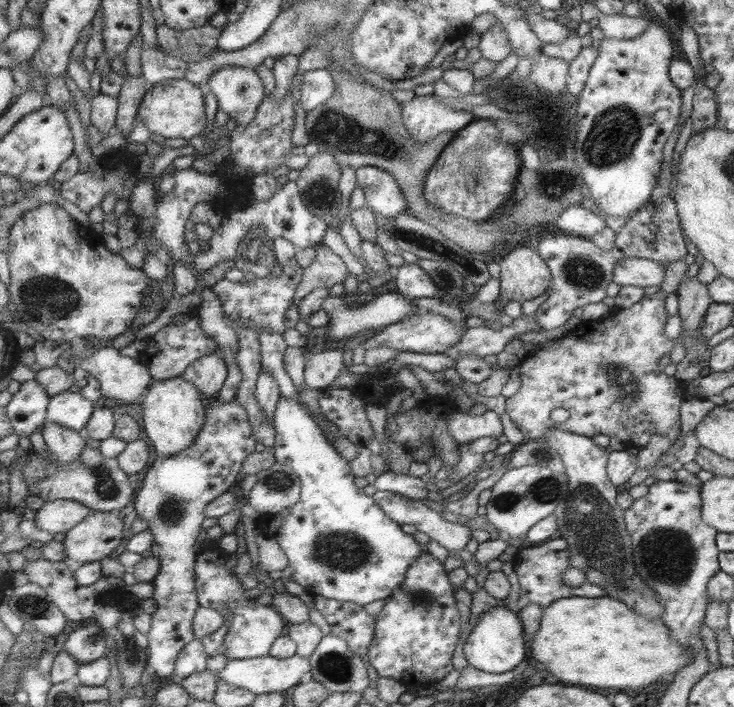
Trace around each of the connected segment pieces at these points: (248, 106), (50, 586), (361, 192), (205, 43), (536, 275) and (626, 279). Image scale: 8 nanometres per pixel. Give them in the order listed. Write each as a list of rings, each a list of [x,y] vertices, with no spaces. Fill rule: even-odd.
[[[221,66],[205,80],[203,92],[211,91],[220,108],[233,118],[236,125],[245,126],[255,116],[259,102],[265,98],[263,84],[254,69],[241,66]]]
[[[38,559],[36,561],[27,560],[20,571],[30,575],[30,582],[35,582],[37,586],[41,586],[41,588],[45,590],[49,600],[61,610],[63,616],[65,616],[68,621],[82,621],[80,624],[88,622],[89,618],[94,616],[95,604],[97,601],[96,597],[100,593],[109,589],[124,587],[124,583],[120,578],[104,575],[93,582],[93,584],[83,587],[78,584],[73,573],[69,570],[67,565],[63,564],[63,561],[53,562],[43,559]]]
[[[361,166],[354,169],[357,201],[381,216],[395,216],[408,209],[405,197],[395,179],[376,166]]]
[[[165,24],[155,26],[158,45],[163,49],[183,54],[205,54],[216,48],[217,36],[225,25],[214,27],[210,24],[185,30],[171,29]]]
[[[517,248],[497,259],[501,268],[499,301],[495,307],[502,308],[509,301],[523,303],[544,294],[550,284],[550,271],[536,250]]]
[[[623,258],[613,268],[612,282],[619,287],[639,288],[658,286],[663,282],[665,269],[662,264],[643,258]]]

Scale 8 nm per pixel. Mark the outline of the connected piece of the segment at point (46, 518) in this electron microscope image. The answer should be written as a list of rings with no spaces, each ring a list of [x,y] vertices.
[[[72,500],[44,501],[36,510],[35,527],[53,536],[63,535],[81,522],[91,510],[83,503]]]

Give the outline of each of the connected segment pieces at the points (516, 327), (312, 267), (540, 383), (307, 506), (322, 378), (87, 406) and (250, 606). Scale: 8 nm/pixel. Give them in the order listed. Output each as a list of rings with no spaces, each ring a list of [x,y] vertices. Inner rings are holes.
[[[524,315],[520,318],[512,320],[510,326],[502,326],[499,330],[491,330],[491,328],[483,326],[475,326],[475,328],[467,328],[461,338],[457,338],[457,342],[443,350],[443,353],[453,360],[463,357],[463,355],[477,355],[480,357],[486,354],[497,354],[503,350],[503,346],[516,338],[517,334],[529,332],[529,330],[539,330],[539,324],[531,318],[527,320]]]
[[[320,244],[314,248],[311,264],[302,270],[299,285],[293,292],[292,304],[297,307],[309,292],[317,288],[329,289],[334,284],[343,283],[347,278],[348,272],[341,258],[333,254],[327,246]]]
[[[655,296],[645,297],[639,300],[639,302],[635,302],[632,306],[629,306],[629,308],[614,309],[614,311],[610,312],[610,316],[605,318],[605,320],[601,320],[601,322],[581,322],[577,328],[564,333],[562,337],[556,339],[555,343],[549,345],[549,347],[543,346],[543,349],[536,347],[534,353],[527,355],[527,357],[523,358],[517,364],[521,385],[513,396],[505,399],[504,413],[509,416],[511,422],[513,422],[527,439],[537,439],[541,437],[545,431],[549,431],[549,429],[561,429],[561,431],[569,431],[588,437],[593,437],[596,434],[605,434],[605,436],[609,438],[620,440],[621,443],[632,442],[635,447],[643,447],[645,444],[649,443],[651,434],[661,434],[661,436],[665,436],[667,440],[672,442],[677,438],[679,426],[681,426],[681,422],[679,421],[679,404],[681,404],[683,400],[684,385],[674,377],[666,376],[661,367],[657,365],[659,358],[663,356],[663,354],[669,354],[673,347],[673,343],[665,336],[663,330],[667,317],[668,315],[664,310],[663,299],[656,298]],[[554,408],[564,408],[567,410],[567,414],[569,414],[567,419],[559,423],[555,423],[551,420],[549,414],[551,414],[551,410]]]
[[[280,397],[273,412],[275,441],[272,451],[278,463],[290,466],[300,480],[299,500],[290,507],[271,515],[262,530],[281,548],[287,558],[287,565],[293,568],[292,581],[303,586],[312,596],[353,602],[364,605],[373,600],[387,599],[392,590],[403,582],[407,566],[425,551],[410,534],[403,533],[399,525],[375,504],[372,496],[365,495],[361,488],[353,484],[353,472],[348,461],[343,460],[326,440],[320,426],[307,410],[303,410],[297,400]]]
[[[321,351],[310,355],[304,364],[304,384],[309,389],[330,387],[333,380],[344,370],[342,351]]]
[[[64,391],[49,399],[44,420],[79,431],[85,428],[95,405],[79,393]]]
[[[207,538],[199,544],[195,556],[195,590],[198,604],[199,607],[219,611],[223,615],[223,622],[228,621],[228,615],[231,616],[222,642],[225,647],[223,654],[227,659],[262,657],[268,654],[273,641],[281,634],[286,622],[273,606],[263,606],[257,602],[256,597],[244,596],[244,586],[225,565],[230,551],[223,552],[217,541],[209,542]]]

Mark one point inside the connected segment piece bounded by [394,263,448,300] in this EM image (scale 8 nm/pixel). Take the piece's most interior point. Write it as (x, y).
(410, 280)

